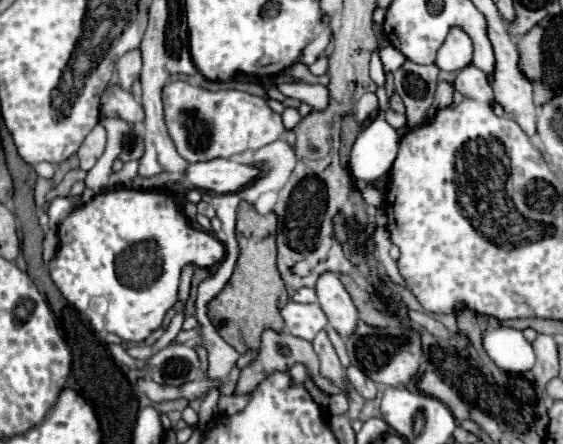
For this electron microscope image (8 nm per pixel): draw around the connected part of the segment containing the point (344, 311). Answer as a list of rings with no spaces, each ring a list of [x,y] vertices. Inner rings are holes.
[[[325,272],[317,280],[315,290],[319,304],[329,320],[329,326],[337,330],[341,338],[349,338],[349,334],[353,334],[353,330],[357,328],[359,318],[357,318],[357,308],[349,298],[347,290],[343,288],[339,276],[333,272]]]

